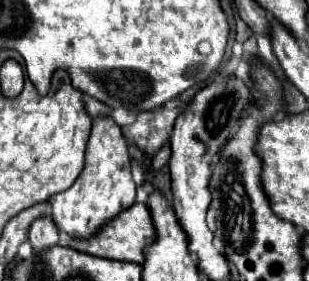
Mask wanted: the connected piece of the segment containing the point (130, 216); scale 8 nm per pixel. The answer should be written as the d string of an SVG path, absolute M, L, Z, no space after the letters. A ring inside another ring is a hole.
M136 202L126 212L122 212L122 216L118 216L118 220L112 220L106 228L102 228L102 232L98 232L98 236L94 236L94 240L68 240L68 246L76 248L80 252L92 254L92 256L100 256L100 258L144 264L144 248L152 246L154 242L156 242L156 228L152 222L150 208L146 204Z

